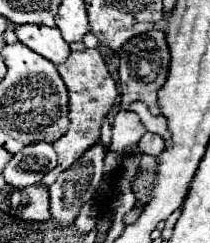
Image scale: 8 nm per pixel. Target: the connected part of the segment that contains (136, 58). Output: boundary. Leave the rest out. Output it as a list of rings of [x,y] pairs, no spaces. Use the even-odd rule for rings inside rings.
[[[149,31],[149,33],[141,33],[141,35],[129,39],[121,47],[121,67],[119,67],[121,109],[129,111],[129,105],[133,101],[141,101],[149,107],[149,111],[153,115],[159,115],[157,91],[163,87],[167,73],[169,73],[169,49],[167,49],[163,31]]]

